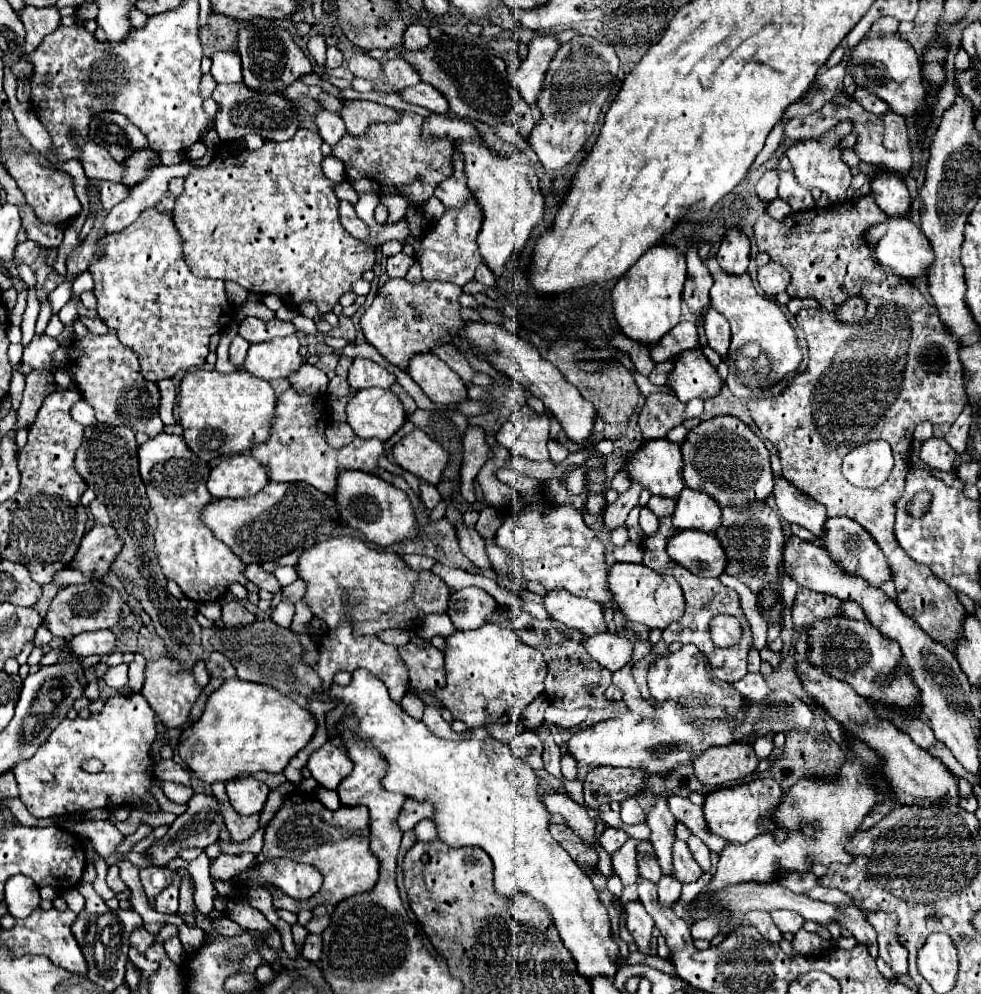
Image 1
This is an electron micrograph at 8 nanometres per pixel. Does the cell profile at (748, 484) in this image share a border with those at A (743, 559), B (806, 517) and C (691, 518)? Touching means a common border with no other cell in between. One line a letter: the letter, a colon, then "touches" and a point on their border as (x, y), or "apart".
A: touches (745, 504)
B: touches (773, 486)
C: touches (706, 493)

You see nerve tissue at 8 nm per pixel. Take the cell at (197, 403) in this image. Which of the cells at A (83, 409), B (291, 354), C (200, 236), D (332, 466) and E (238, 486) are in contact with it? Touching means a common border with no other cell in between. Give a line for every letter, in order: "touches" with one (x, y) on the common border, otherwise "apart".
A: apart
B: touches (255, 375)
C: apart
D: touches (271, 426)
E: touches (236, 453)

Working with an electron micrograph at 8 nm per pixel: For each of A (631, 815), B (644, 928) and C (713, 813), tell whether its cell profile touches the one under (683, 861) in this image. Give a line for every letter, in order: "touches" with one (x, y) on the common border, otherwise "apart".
A: apart
B: apart
C: apart

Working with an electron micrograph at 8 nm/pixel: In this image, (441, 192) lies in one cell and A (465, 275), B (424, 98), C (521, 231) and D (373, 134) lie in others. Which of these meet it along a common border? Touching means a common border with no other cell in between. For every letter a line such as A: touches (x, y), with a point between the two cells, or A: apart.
A: touches (461, 205)
B: apart
C: touches (463, 168)
D: touches (446, 176)

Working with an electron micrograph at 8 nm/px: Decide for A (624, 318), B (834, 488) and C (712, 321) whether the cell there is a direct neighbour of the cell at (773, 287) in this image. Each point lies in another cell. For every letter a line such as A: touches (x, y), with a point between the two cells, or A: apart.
A: apart
B: touches (786, 269)
C: apart

